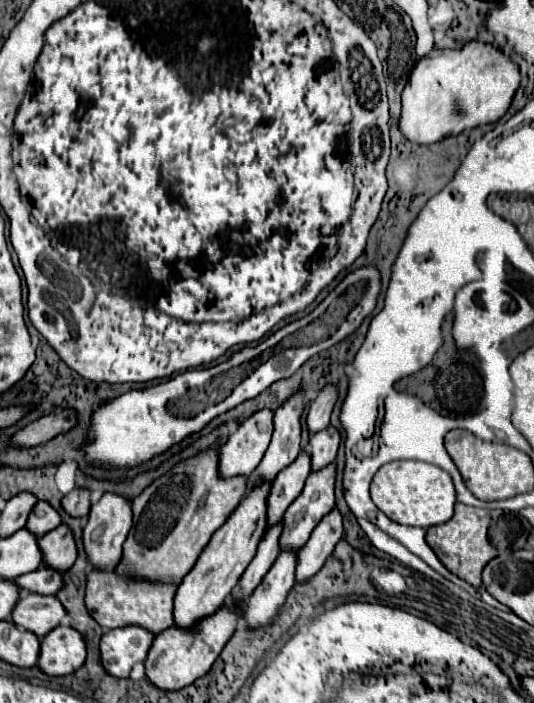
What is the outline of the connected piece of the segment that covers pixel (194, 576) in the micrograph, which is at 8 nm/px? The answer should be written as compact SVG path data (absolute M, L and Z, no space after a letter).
M258 485L258 489L250 489L250 493L244 495L234 513L214 533L204 553L198 557L194 569L190 569L190 573L182 579L182 585L178 587L178 593L174 597L176 625L194 625L198 619L208 617L216 609L220 609L224 601L232 595L232 589L238 585L238 579L246 571L248 563L254 559L258 543L266 531L266 493L270 493L270 485Z

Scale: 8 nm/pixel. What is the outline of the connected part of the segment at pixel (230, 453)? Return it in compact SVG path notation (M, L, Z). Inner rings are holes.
M260 409L230 435L220 451L220 475L250 475L262 461L274 433L274 411Z

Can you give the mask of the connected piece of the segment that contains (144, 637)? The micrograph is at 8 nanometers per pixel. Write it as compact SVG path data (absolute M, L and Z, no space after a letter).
M126 625L122 629L106 631L100 641L102 665L114 677L128 677L134 663L146 659L146 653L154 643L152 639L154 633L138 629L138 625Z

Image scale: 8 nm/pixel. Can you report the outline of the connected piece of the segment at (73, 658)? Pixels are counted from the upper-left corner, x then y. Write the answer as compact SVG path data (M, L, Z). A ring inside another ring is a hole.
M58 625L40 643L40 667L48 675L68 675L86 659L86 639L70 625Z

